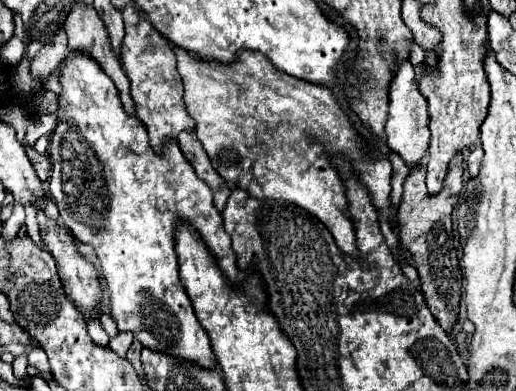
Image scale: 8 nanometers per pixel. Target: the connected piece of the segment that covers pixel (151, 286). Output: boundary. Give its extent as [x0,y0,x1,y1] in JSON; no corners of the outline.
[49,51,239,367]

